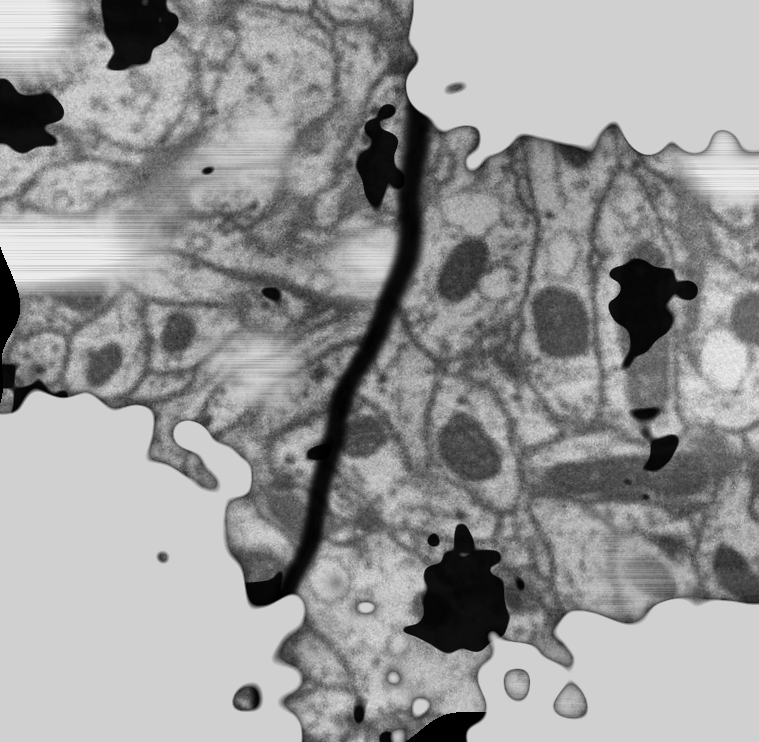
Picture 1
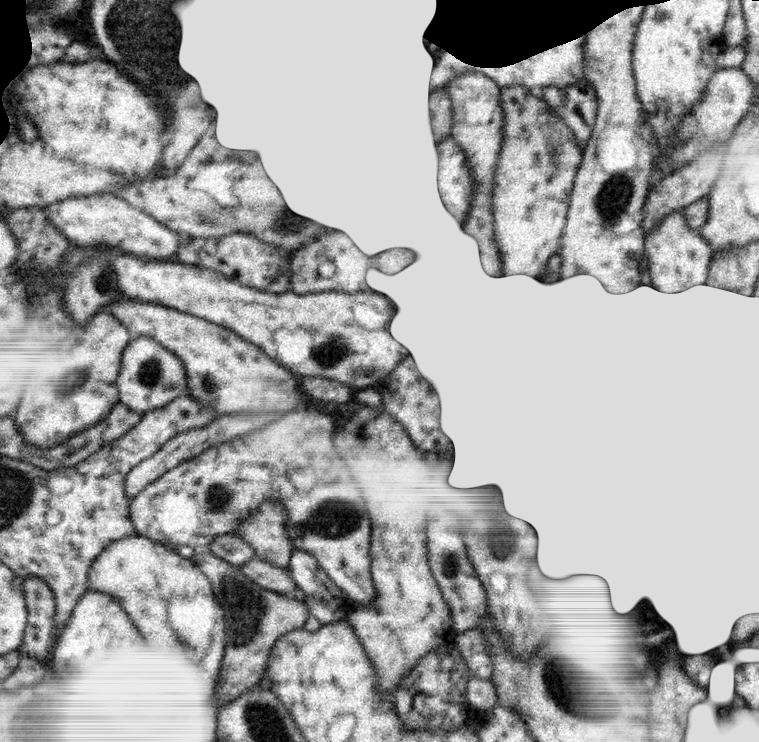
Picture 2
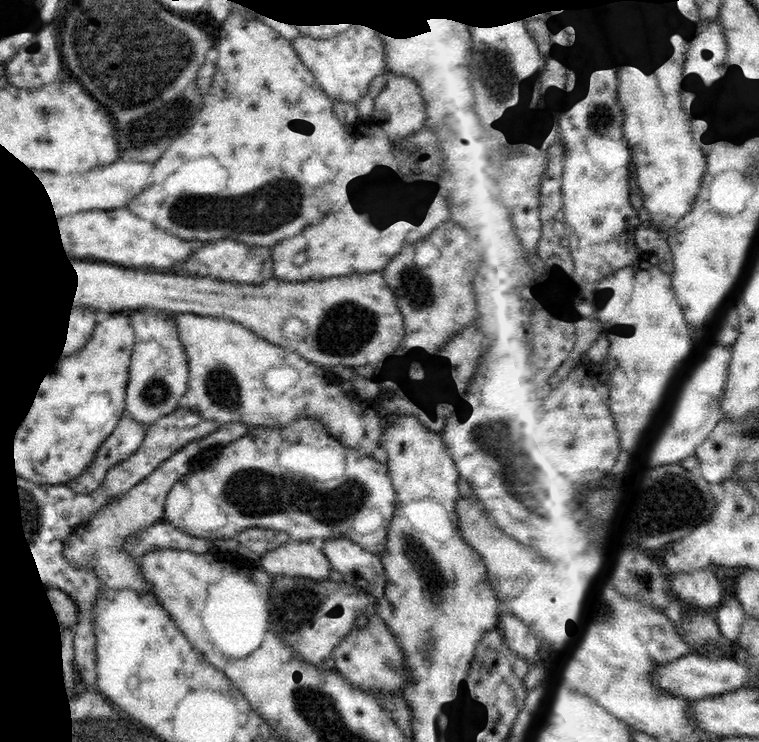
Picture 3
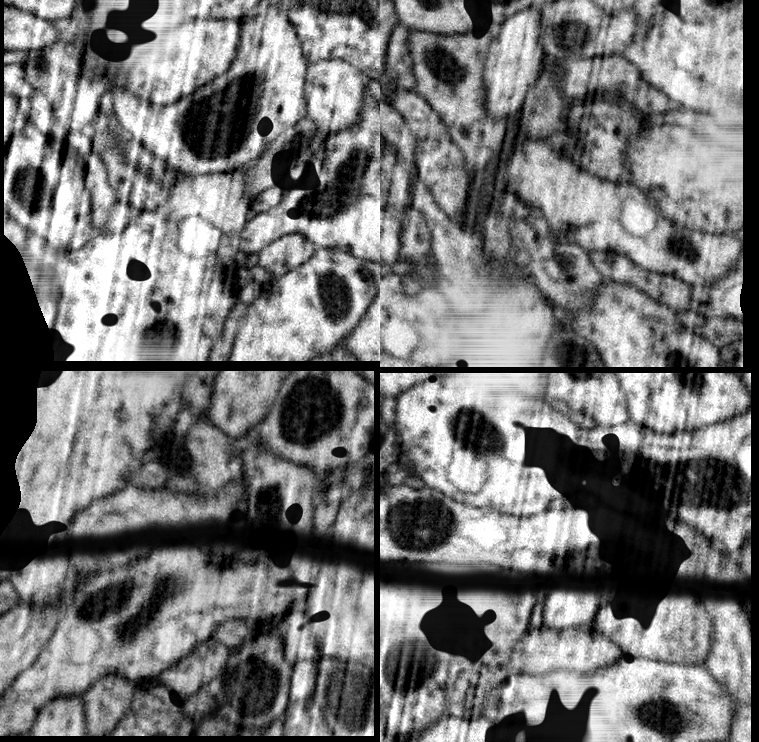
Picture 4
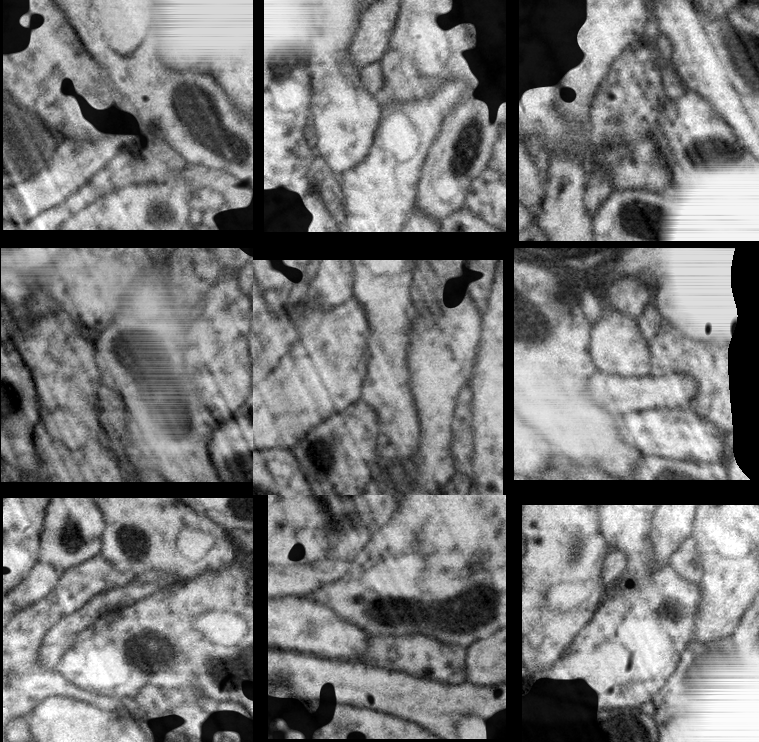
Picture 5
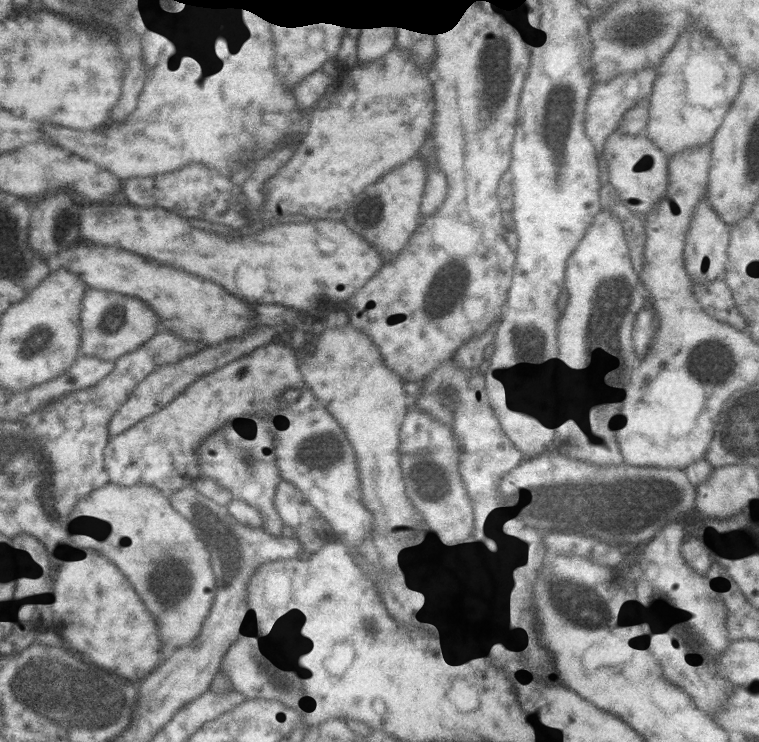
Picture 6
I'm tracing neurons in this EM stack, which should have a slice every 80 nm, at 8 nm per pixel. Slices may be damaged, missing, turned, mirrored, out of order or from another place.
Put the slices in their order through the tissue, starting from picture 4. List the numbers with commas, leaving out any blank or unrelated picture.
4, 1, 6, 2, 5, 3

